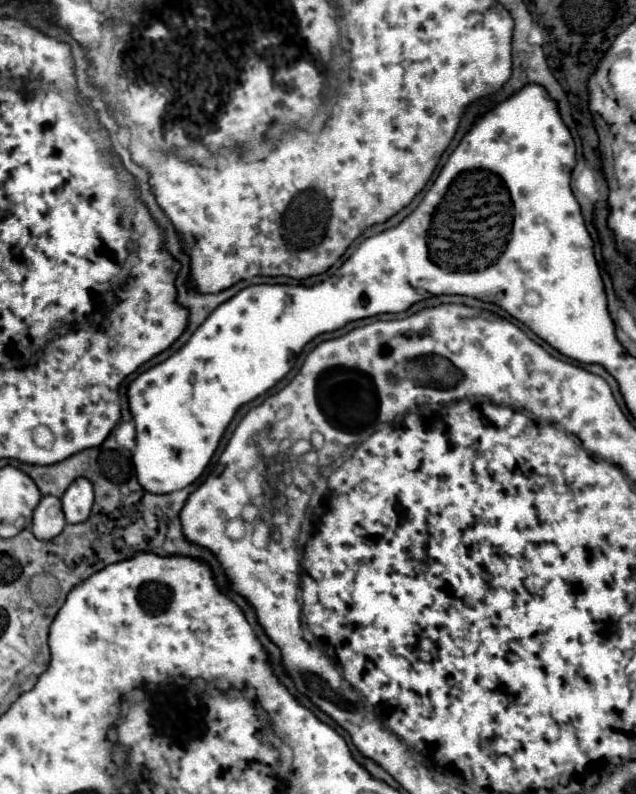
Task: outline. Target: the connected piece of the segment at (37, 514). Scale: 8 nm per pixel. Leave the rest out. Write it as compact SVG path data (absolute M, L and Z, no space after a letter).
M53 495L41 497L39 505L33 511L33 525L31 531L37 539L53 539L57 537L65 527L65 517L61 511L61 499Z

